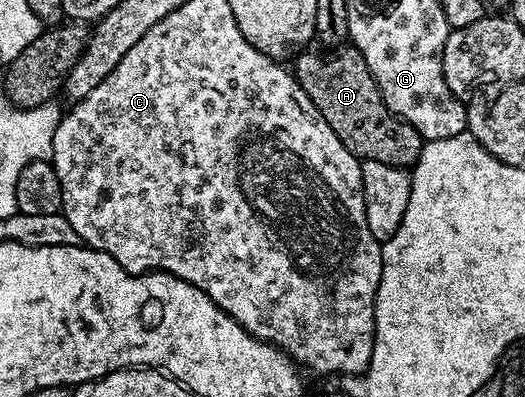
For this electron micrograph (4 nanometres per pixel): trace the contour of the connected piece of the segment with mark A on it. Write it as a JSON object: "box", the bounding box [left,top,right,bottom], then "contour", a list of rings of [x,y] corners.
{"box":[295,44,422,168],"contour":[[[349,44],[336,52],[321,53],[325,54],[316,54],[309,48],[298,54],[295,77],[315,108],[319,108],[323,120],[331,124],[335,136],[358,160],[379,160],[379,164],[402,168],[416,166],[421,156],[422,136],[414,126],[389,111],[371,68],[367,68],[367,60],[363,60],[356,46]]]}

